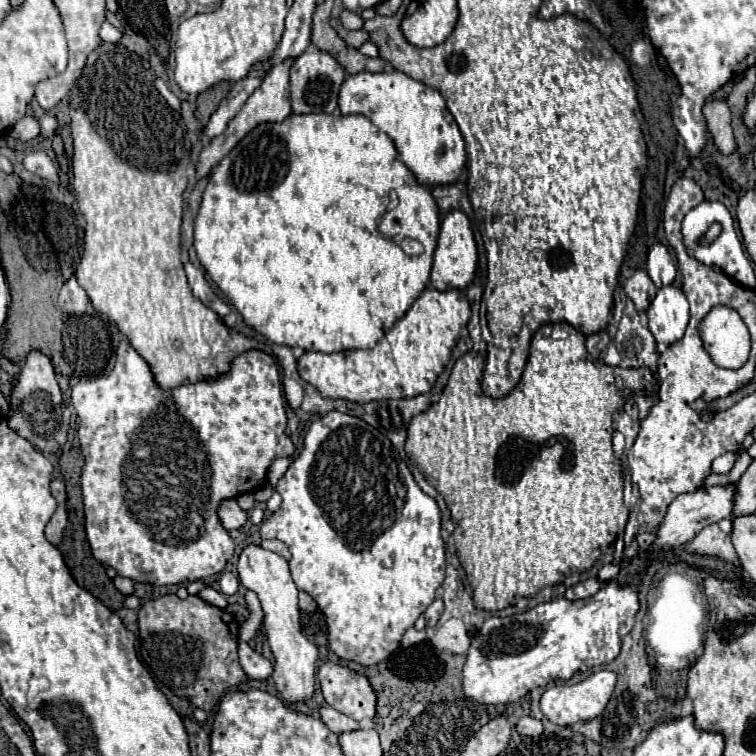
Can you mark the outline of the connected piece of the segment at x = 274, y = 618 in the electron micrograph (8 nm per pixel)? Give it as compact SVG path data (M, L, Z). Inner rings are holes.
M249 544L243 548L243 552L239 556L237 572L239 572L239 582L247 590L253 590L261 600L261 606L265 612L263 626L267 630L269 646L275 656L273 680L275 680L277 692L281 694L281 698L287 704L311 700L315 694L315 672L317 672L319 652L317 652L317 646L311 644L301 634L299 606L297 606L297 592L299 590L295 586L295 582L291 580L289 562L271 550L259 548L259 544Z

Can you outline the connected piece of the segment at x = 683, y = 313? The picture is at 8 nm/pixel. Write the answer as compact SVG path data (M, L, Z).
M665 286L657 292L647 310L649 330L657 344L671 346L681 340L689 322L689 302L685 294L675 286Z

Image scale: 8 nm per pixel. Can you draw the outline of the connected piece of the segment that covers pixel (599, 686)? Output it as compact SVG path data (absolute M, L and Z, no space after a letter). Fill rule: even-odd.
M599 670L575 686L565 686L565 684L549 686L545 690L545 694L541 696L541 712L545 714L545 718L549 718L553 724L559 724L559 726L593 720L593 718L601 716L603 708L607 706L607 700L611 698L611 692L615 690L615 682L617 682L615 672Z

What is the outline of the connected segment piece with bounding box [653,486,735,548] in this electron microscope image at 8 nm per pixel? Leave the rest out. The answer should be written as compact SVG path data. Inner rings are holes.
M705 486L697 492L689 492L689 494L679 494L667 508L667 514L657 530L657 536L653 540L653 546L681 546L691 542L705 526L719 522L723 518L729 518L731 508L733 508L733 498L735 498L735 486Z

